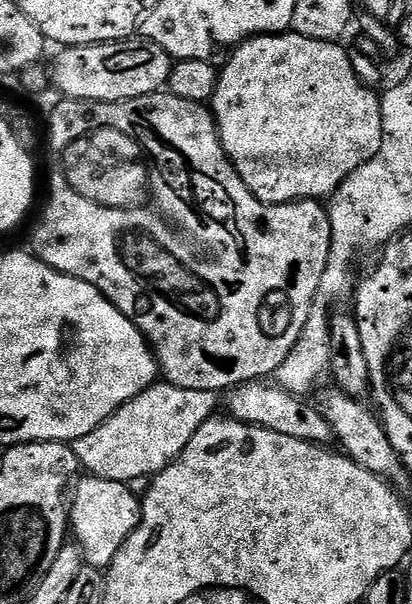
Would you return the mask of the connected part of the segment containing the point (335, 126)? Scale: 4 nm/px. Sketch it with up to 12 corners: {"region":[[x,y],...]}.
{"region":[[257,35],[210,104],[264,203],[331,197],[382,149],[341,44]]}

